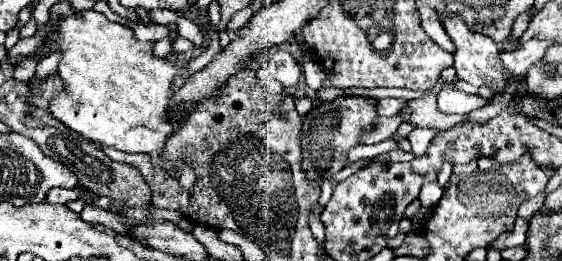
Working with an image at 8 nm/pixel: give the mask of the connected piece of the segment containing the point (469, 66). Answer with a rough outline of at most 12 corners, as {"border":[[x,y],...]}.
{"border":[[445,16],[457,78],[501,94],[509,82],[489,36]]}

